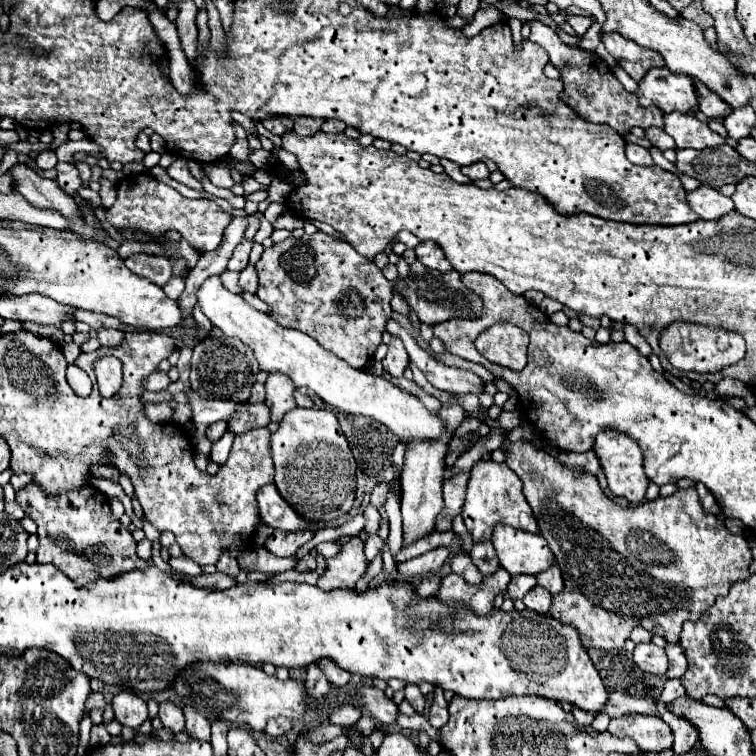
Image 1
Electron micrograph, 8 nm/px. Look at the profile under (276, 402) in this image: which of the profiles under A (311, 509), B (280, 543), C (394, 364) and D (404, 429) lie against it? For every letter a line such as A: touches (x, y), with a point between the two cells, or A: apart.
A: touches (285, 413)
B: apart
C: apart
D: touches (287, 376)

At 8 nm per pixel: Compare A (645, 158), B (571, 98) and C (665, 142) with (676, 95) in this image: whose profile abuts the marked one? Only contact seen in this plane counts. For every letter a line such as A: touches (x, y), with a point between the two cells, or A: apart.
A: apart
B: touches (649, 105)
C: apart

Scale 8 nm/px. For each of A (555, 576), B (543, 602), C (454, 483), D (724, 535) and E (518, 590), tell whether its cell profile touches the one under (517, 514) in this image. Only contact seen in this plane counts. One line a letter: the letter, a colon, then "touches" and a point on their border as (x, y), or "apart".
A: apart
B: apart
C: touches (465, 493)
D: touches (523, 494)
E: apart

